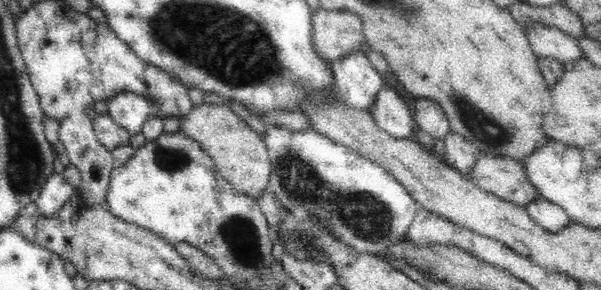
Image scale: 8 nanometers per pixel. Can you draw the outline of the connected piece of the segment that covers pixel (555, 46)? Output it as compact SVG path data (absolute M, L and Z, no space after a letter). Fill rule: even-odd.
M532 22L524 27L531 48L538 57L545 57L561 63L573 64L585 58L585 51L576 38L555 27Z

